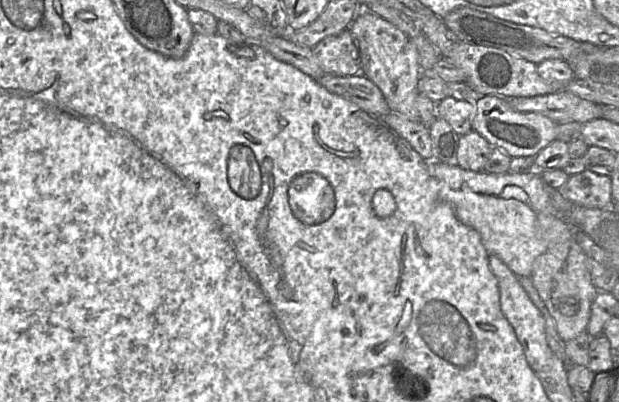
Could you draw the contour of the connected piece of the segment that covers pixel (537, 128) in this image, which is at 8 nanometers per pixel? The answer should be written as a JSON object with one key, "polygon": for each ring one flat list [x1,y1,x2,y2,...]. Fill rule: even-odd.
{"polygon":[[477,96,474,101,472,130,481,135,493,149,503,151,513,158,534,158,544,148,557,140,558,124,539,113,520,113,509,104,508,99,497,96]]}

